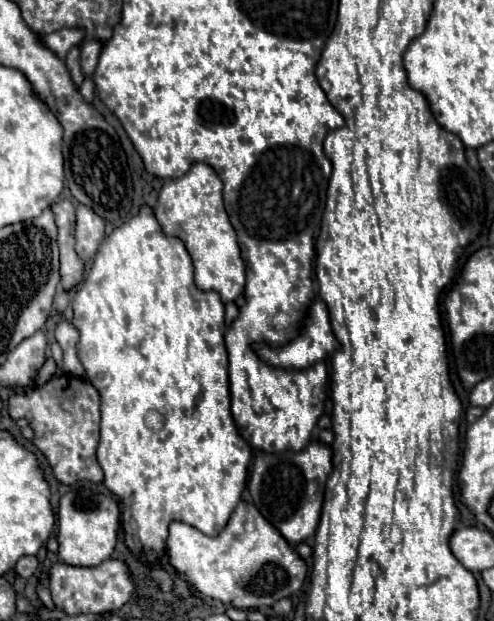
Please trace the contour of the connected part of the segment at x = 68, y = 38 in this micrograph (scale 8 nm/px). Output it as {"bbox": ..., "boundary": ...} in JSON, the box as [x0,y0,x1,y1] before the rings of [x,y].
{"bbox":[38,28,84,60],"boundary":[[[62,28],[58,32],[52,32],[52,34],[46,34],[46,36],[42,36],[42,34],[38,36],[38,40],[48,50],[52,50],[60,60],[64,60],[68,50],[72,46],[76,46],[82,38],[84,38],[84,30],[70,30],[70,28]]]}

